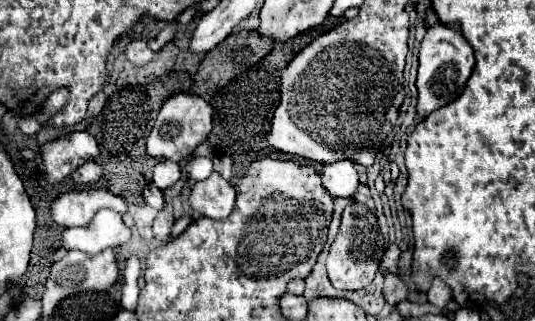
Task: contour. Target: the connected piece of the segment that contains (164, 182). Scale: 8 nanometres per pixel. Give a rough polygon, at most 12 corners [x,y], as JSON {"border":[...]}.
{"border":[[175,161],[153,167],[153,183],[165,191],[181,179]]}

